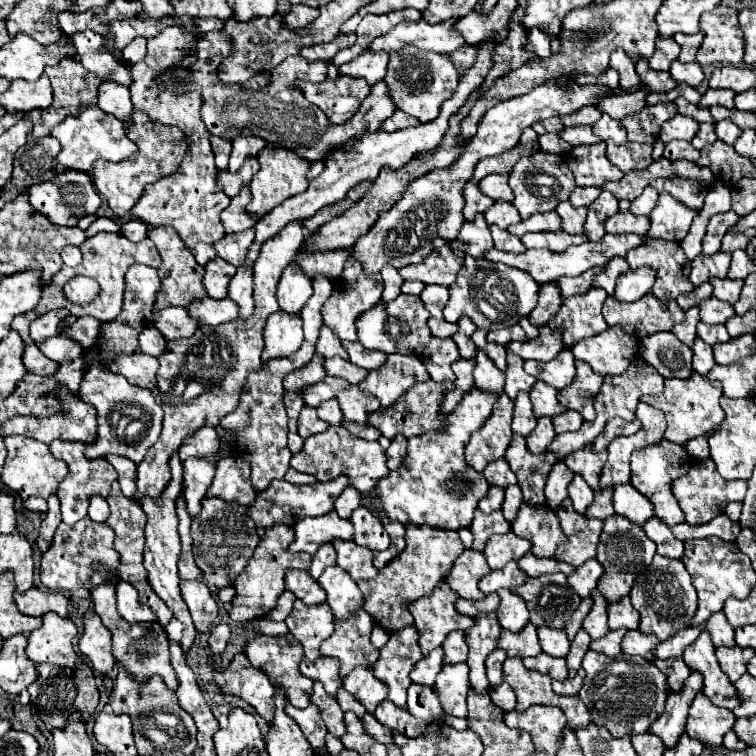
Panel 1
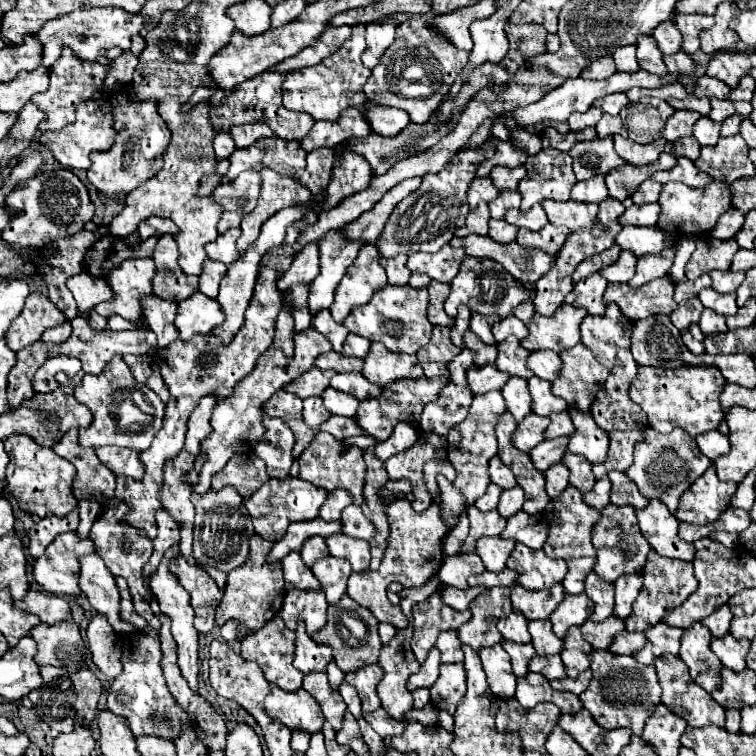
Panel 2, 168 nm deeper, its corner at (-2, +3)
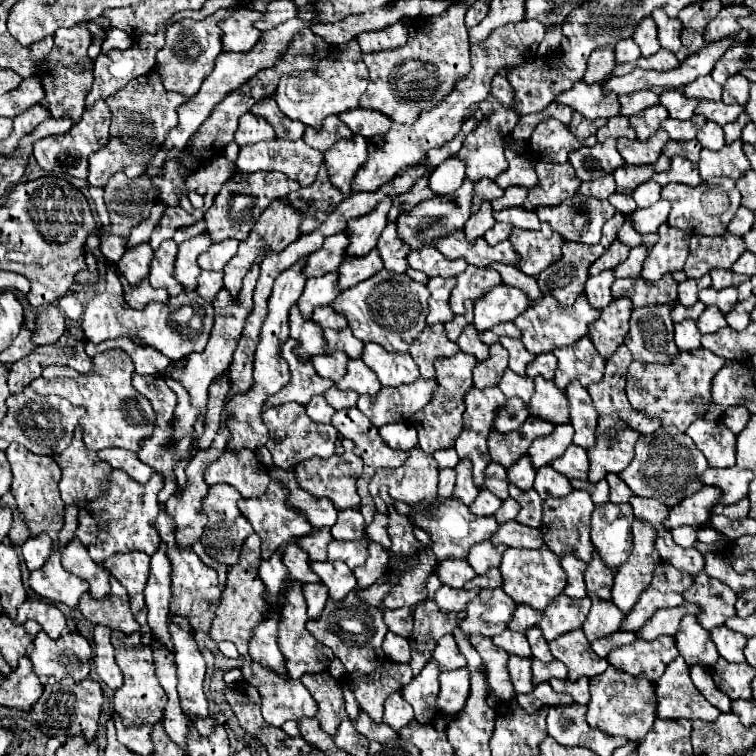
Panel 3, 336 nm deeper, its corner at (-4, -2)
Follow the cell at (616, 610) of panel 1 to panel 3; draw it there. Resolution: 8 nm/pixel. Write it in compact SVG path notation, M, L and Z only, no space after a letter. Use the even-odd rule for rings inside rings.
M635 520L631 532L633 532L633 552L629 560L615 572L615 584L611 596L611 600L623 614L629 614L629 610L633 610L635 602L649 586L653 568L659 562L659 556L655 554L653 548L655 530L647 522Z

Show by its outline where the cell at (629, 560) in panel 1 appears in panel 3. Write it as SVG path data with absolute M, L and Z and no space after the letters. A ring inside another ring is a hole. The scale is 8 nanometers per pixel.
M607 502L591 516L591 542L609 568L619 568L631 554L631 504Z

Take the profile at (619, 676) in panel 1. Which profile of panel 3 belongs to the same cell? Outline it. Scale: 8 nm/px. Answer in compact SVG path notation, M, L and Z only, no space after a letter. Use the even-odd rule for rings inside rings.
M609 666L603 674L591 678L591 700L587 704L587 724L591 728L641 742L649 734L655 716L655 690L645 678L635 678L615 666Z

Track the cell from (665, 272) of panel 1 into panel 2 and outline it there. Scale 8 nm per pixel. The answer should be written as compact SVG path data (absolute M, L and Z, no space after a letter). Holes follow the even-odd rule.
M623 227L617 235L617 245L621 245L621 249L633 251L637 257L645 253L659 253L665 247L665 241L669 241L669 237L659 227Z

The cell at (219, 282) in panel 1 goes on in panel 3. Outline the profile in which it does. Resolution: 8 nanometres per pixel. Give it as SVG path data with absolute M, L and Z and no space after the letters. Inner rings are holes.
M201 272L197 292L205 302L213 302L217 292L223 288L223 272Z

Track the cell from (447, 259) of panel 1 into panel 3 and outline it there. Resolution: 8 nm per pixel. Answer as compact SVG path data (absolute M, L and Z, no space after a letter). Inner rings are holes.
M425 246L421 250L411 250L411 254L407 256L407 262L411 268L425 272L429 278L435 278L435 276L455 278L457 274L461 274L467 268L467 262L463 258L447 260L433 246Z

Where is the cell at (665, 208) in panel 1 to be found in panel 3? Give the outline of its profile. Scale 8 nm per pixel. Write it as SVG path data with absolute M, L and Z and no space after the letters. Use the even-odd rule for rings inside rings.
M723 178L721 184L717 186L685 186L685 184L667 184L661 190L661 196L665 200L671 202L671 212L667 218L669 226L675 226L691 236L695 234L723 234L727 230L727 224L731 222L731 218L735 216L737 208L739 208L739 200L741 194L735 188L735 182L729 178Z

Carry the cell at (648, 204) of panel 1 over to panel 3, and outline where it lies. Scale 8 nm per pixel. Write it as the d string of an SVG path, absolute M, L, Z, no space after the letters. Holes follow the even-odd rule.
M651 180L651 182L645 182L641 186L635 188L633 192L633 200L637 202L639 208L647 208L647 206L653 206L657 200L661 198L661 186Z

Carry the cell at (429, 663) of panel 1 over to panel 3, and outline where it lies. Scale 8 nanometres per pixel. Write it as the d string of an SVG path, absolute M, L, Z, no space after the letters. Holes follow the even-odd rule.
M431 660L421 670L421 674L415 676L403 688L403 698L413 706L417 722L431 724L435 720L437 694L439 694L439 668L437 668L435 660Z

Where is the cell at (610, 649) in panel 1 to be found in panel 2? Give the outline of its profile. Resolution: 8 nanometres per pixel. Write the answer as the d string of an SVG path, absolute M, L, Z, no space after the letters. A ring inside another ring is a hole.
M615 615L607 617L607 619L601 621L601 623L585 621L585 623L581 625L583 639L585 639L587 643L591 643L591 647L597 649L597 651L599 651L599 649L607 649L609 643L613 641L613 637L615 637L617 633L621 633L623 629L625 629L625 623L623 623L619 617L615 617Z

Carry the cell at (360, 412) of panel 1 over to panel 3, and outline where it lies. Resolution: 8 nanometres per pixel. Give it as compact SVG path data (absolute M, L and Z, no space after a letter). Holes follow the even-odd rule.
M349 360L347 374L335 384L339 390L355 390L357 394L375 396L381 390L381 384L375 374L363 364L363 360Z

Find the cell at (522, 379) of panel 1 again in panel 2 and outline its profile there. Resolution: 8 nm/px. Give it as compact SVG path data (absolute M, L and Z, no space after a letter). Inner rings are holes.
M507 337L505 341L501 341L497 345L499 349L499 355L497 355L497 367L509 375L517 375L517 377L523 377L523 379L529 379L533 373L529 373L527 369L527 357L529 357L529 351L521 347L519 339L517 337Z

